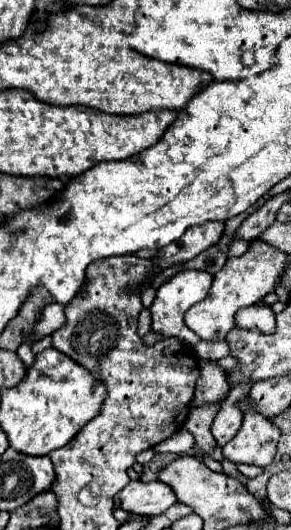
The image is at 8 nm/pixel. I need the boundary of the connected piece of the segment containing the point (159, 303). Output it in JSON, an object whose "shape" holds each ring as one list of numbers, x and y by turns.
{"shape":[[181,270,179,274,175,274,171,280,167,280,155,294,155,300,153,300,153,306,151,306,151,316,153,316,153,330,163,334,165,338,169,336,177,336,179,340,185,340,185,344,189,346,195,346,199,342,197,334,189,328,185,328,185,322,183,322,183,316,185,312,199,300,203,300,209,290,211,290,211,284,213,284,213,276,205,270]]}

